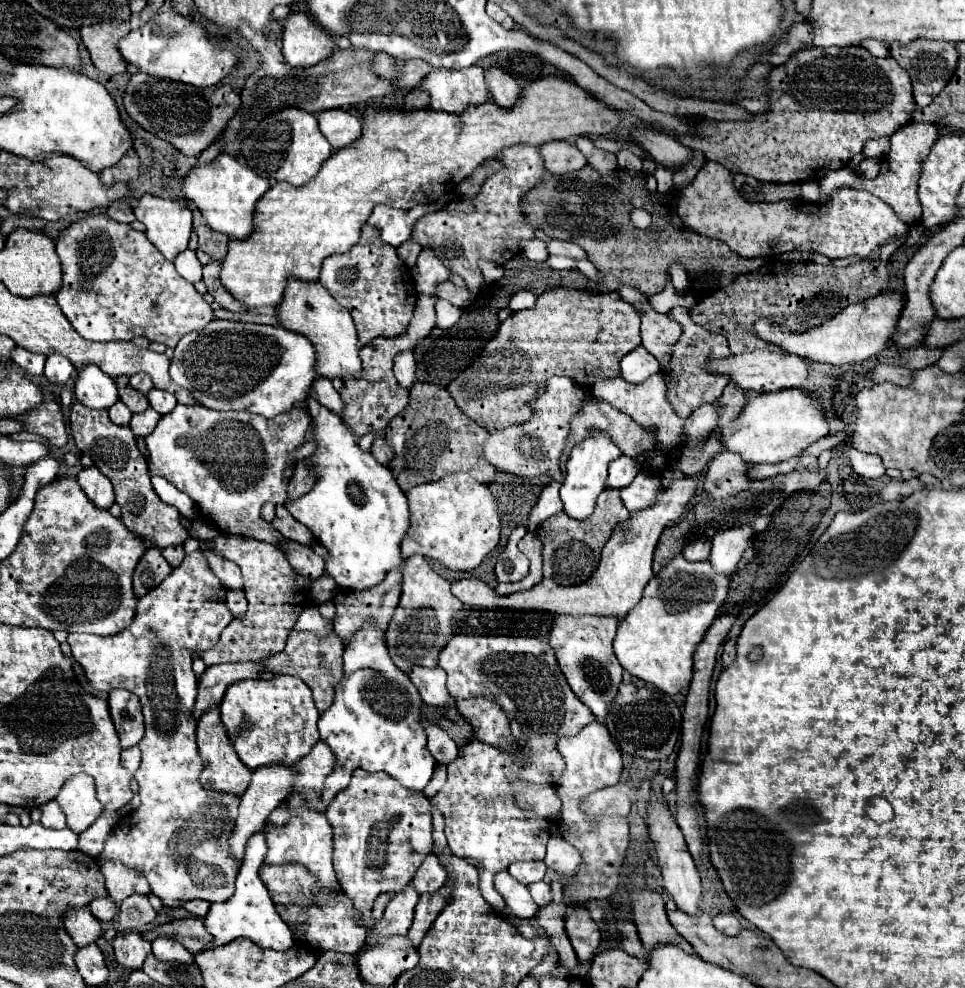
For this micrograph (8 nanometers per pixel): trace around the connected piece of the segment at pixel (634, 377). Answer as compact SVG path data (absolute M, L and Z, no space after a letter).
M636 347L620 361L620 373L630 383L646 381L650 375L658 371L660 371L660 363L646 347Z

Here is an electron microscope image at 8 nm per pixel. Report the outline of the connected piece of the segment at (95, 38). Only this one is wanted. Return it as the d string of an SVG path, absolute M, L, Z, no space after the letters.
M96 23L90 27L82 27L80 35L82 41L86 45L86 49L90 51L92 63L108 73L108 75L116 75L116 73L126 73L128 63L124 61L124 57L120 55L116 43L130 33L130 23Z

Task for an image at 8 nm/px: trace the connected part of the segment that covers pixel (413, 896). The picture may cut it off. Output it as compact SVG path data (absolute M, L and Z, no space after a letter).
M412 885L406 887L402 893L396 893L384 911L384 917L378 921L378 925L374 925L376 935L382 937L406 935L408 929L412 927L416 901L418 901L418 893L414 891Z

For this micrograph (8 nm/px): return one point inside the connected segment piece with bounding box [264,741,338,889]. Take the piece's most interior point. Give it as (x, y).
(307, 839)

